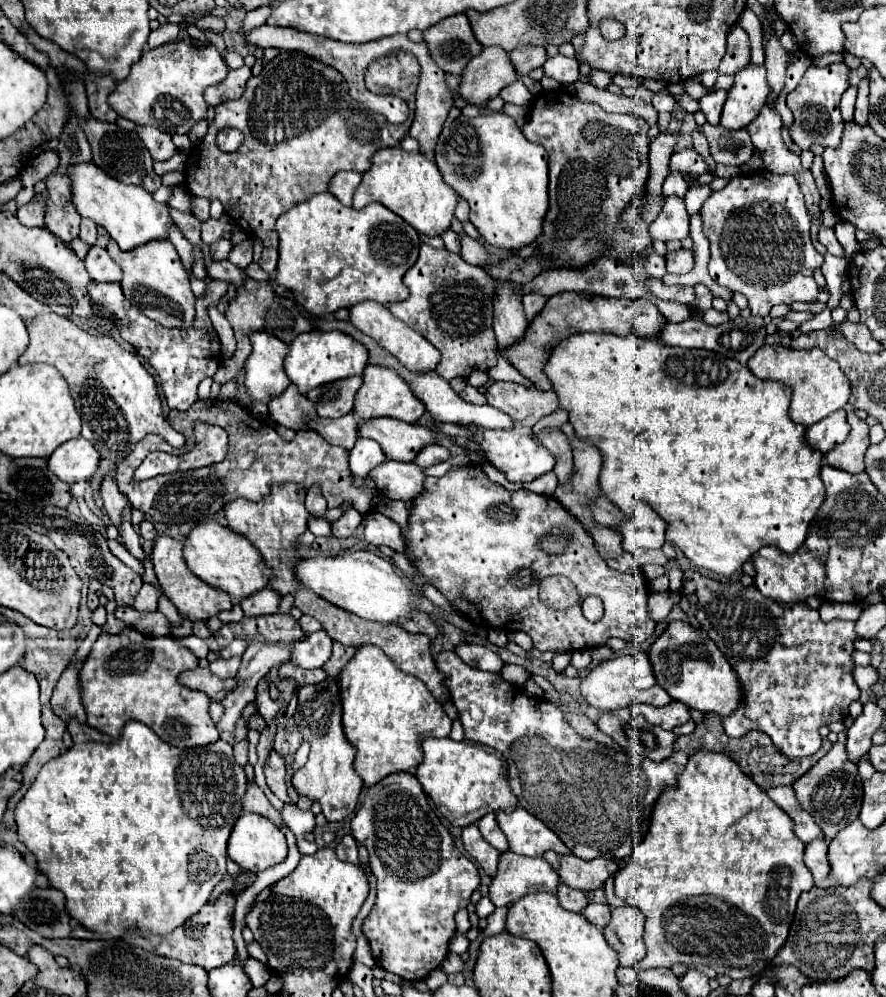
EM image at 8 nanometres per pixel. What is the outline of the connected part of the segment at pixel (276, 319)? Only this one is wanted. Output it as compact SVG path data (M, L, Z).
M246 279L244 285L240 289L236 289L236 297L228 303L226 307L226 319L228 323L232 325L234 329L234 335L236 335L236 341L238 341L238 347L236 347L236 353L232 359L224 361L220 365L220 369L216 371L216 375L212 377L216 383L224 385L226 381L230 379L236 379L238 371L242 369L242 365L246 363L250 351L252 351L252 345L250 345L250 333L252 331L266 331L278 339L282 339L284 343L292 343L296 335L300 333L306 333L306 331L312 331L312 325L308 323L308 319L304 319L298 311L298 305L294 299L290 297L284 297L284 295L278 295L274 291L274 287L268 283L268 281L254 281L254 279Z

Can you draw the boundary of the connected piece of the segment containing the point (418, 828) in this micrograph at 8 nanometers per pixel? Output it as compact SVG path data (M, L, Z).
M410 773L388 775L378 785L370 787L350 825L356 843L368 849L370 869L376 877L376 903L362 921L362 933L366 939L408 939L408 959L376 959L376 965L406 981L426 979L448 955L450 939L456 933L454 915L470 903L470 895L478 889L478 869L470 859L460 857L450 833L440 823L434 809L430 809L420 783Z

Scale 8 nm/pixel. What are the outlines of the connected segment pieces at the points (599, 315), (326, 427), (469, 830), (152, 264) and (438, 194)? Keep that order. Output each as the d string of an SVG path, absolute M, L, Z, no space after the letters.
M558 293L552 295L544 309L528 323L528 329L524 337L514 343L512 347L502 349L504 357L534 385L540 389L552 389L548 377L544 375L544 365L548 361L550 349L558 345L562 339L570 337L572 333L616 333L616 335L628 335L636 333L638 337L648 337L656 339L656 327L660 323L666 323L664 315L660 315L658 307L654 303L648 303L648 299L612 299L612 297L600 297L600 295L590 295L590 293Z
M348 413L340 419L322 419L322 417L312 417L304 419L312 431L318 431L326 443L334 443L338 447L344 447L350 451L358 439L356 429L358 429L358 419L354 413Z
M476 825L464 827L464 831L462 831L462 843L464 843L464 849L470 853L470 857L474 857L480 863L480 867L490 877L494 877L500 853L482 839L482 835L480 835L480 831L478 831Z
M156 239L134 247L132 251L120 251L116 241L108 241L108 255L122 267L122 291L126 299L138 307L148 319L160 323L162 327L190 327L194 319L194 293L190 289L188 273L182 267L182 261L174 245L166 239Z
M392 147L380 149L372 157L372 167L362 175L352 207L362 209L372 201L382 203L396 215L404 217L406 223L410 223L418 233L434 237L442 235L450 227L458 195L444 183L434 161L426 159L422 153L410 153L402 147Z

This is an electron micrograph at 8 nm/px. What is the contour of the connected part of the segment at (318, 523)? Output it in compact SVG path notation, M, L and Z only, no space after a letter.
M311 516L308 520L308 529L317 536L332 535L331 523L328 521Z

